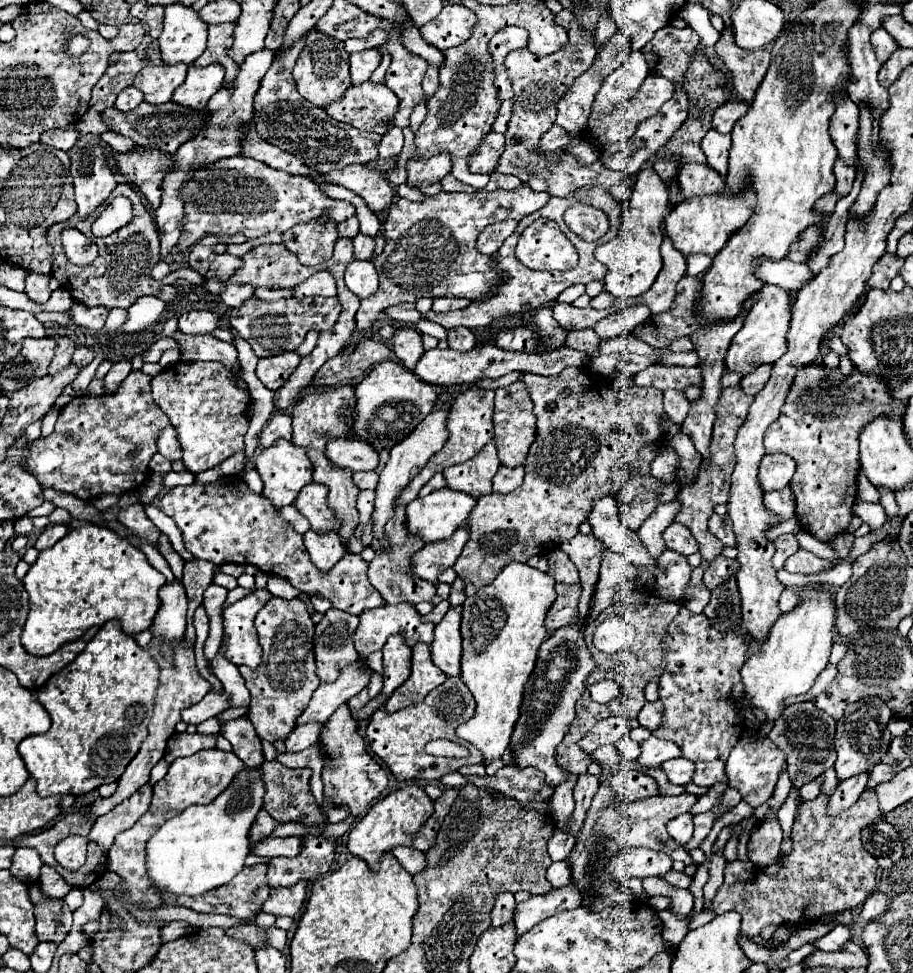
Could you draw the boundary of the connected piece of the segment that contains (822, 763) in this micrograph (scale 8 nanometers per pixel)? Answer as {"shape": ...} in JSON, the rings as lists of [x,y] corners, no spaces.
{"shape":[[[810,701],[786,707],[778,723],[774,723],[772,731],[768,733],[768,739],[772,739],[786,753],[788,773],[794,787],[802,787],[804,783],[812,781],[814,777],[822,775],[826,769],[834,765],[836,761],[834,729],[836,729],[836,721],[830,719],[830,715],[826,715],[818,707],[814,707],[814,703]]]}

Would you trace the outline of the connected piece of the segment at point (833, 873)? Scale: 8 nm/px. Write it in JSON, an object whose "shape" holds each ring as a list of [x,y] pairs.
{"shape":[[[874,789],[862,791],[858,801],[850,809],[844,809],[842,813],[838,813],[834,817],[828,815],[828,795],[820,793],[812,801],[802,801],[798,805],[798,813],[794,817],[794,825],[790,831],[792,853],[780,855],[774,865],[760,869],[754,875],[754,879],[750,879],[750,881],[722,885],[714,897],[714,903],[712,903],[714,913],[738,909],[738,913],[742,915],[742,935],[746,935],[748,939],[754,939],[756,935],[760,935],[762,927],[766,927],[766,925],[794,929],[798,925],[814,921],[816,917],[820,917],[824,913],[840,913],[846,907],[858,907],[874,891],[876,871],[878,871],[876,859],[870,853],[866,853],[860,843],[860,829],[868,823],[878,821],[880,817],[882,817],[882,813],[880,813],[878,797],[876,797]]]}

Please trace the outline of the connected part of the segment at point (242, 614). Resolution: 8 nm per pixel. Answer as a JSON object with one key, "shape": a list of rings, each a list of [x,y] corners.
{"shape":[[[262,589],[226,607],[224,625],[228,639],[224,651],[234,665],[248,665],[250,669],[258,669],[262,661],[262,647],[254,629],[254,617],[270,597],[270,591]]]}

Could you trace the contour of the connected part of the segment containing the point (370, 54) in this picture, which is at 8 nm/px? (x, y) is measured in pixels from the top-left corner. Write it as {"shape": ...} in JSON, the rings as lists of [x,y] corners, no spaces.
{"shape":[[[368,49],[368,51],[358,51],[358,53],[350,53],[350,79],[352,83],[364,83],[370,79],[372,71],[378,67],[382,55],[376,49]]]}

